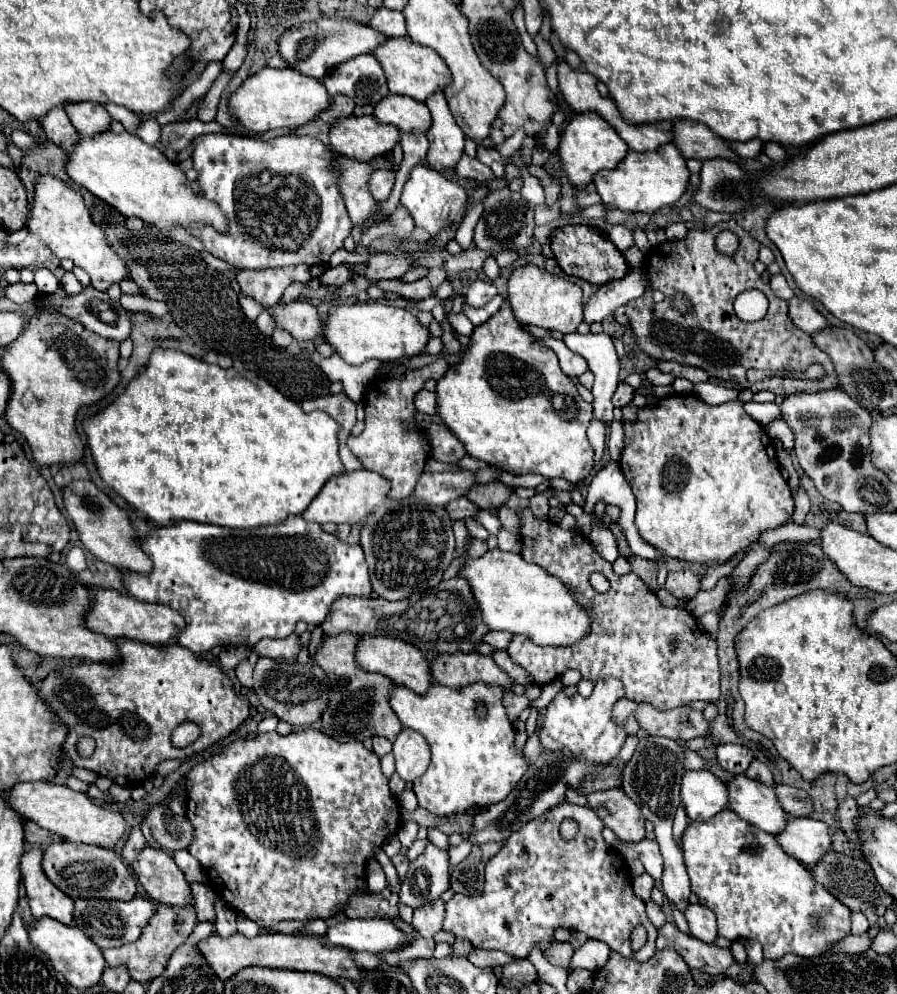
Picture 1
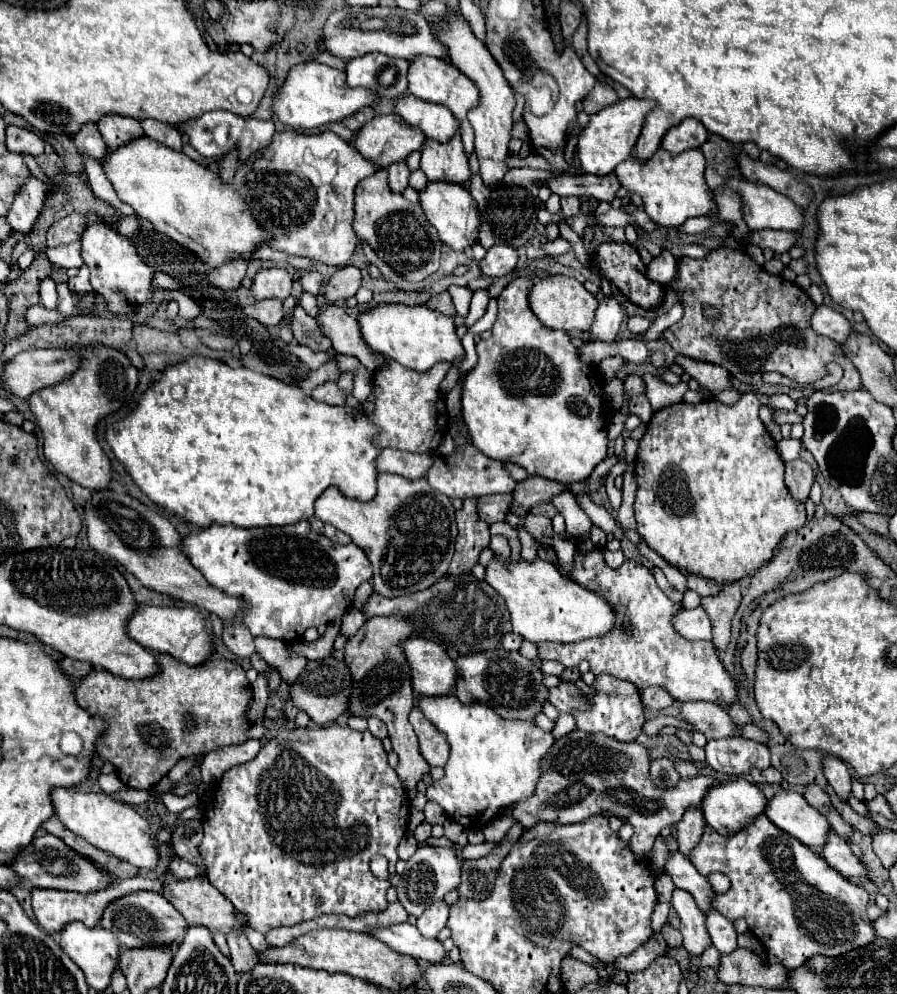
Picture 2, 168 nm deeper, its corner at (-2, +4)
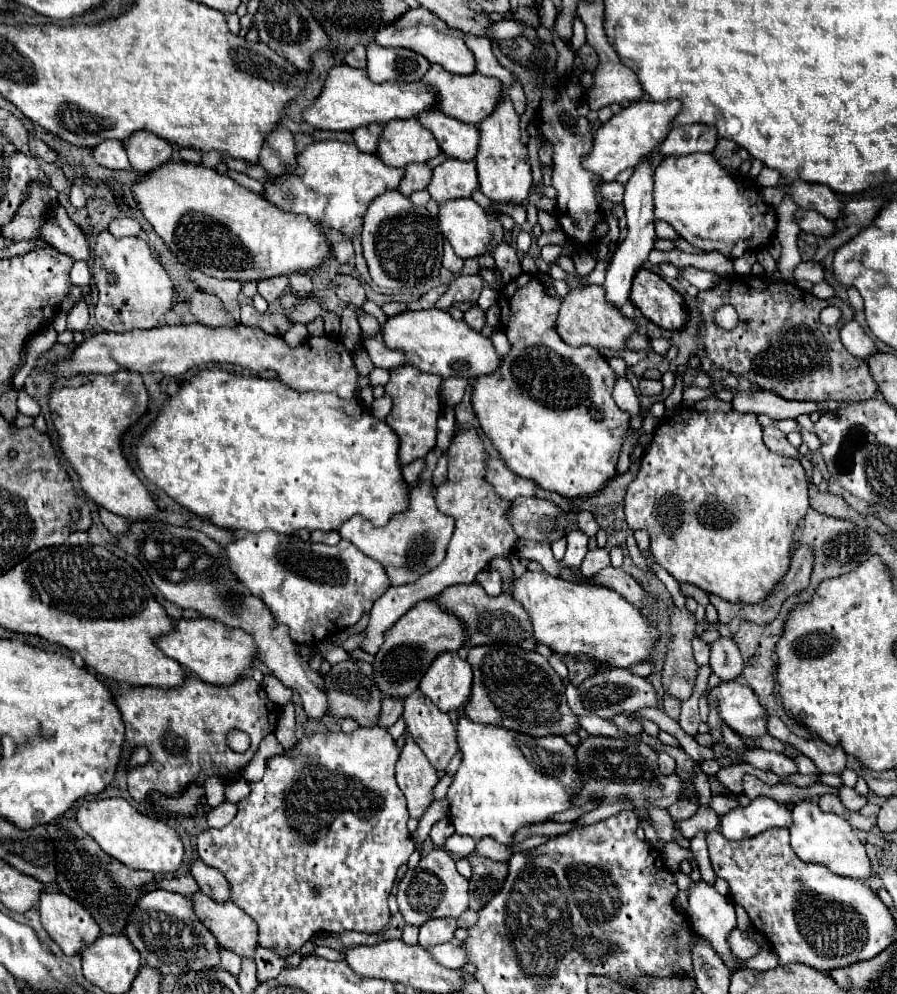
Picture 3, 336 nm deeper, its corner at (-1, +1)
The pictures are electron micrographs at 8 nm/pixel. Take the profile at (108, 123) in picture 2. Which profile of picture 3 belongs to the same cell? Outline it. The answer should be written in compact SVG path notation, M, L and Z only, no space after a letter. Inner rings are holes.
M137 133L137 137L133 137L125 149L133 169L139 173L151 173L175 159L173 145L161 141L159 137L149 137L149 133Z

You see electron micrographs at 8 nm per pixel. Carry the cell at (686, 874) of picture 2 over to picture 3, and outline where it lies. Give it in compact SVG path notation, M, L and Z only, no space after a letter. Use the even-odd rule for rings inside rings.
M703 881L699 883L691 883L689 887L689 923L693 927L695 933L699 933L701 937L705 937L711 947L717 951L717 955L723 959L723 963L729 967L729 971L739 971L741 969L741 961L731 953L729 949L729 933L737 927L735 923L735 909L733 909L733 901L729 901L729 897L723 897L717 893L717 889L713 885L705 885Z

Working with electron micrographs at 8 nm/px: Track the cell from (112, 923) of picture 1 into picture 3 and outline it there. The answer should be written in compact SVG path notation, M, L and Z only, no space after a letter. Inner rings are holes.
M163 889L145 893L129 917L125 935L129 937L133 947L137 947L143 961L163 975L183 975L187 971L221 967L221 959L217 955L221 945L205 925L201 927L201 921L193 911L191 897Z

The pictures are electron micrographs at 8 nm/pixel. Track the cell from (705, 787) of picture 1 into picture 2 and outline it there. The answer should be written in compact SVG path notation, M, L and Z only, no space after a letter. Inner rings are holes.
M722 780L712 784L702 800L702 814L708 826L720 834L732 834L764 812L766 796L748 780Z

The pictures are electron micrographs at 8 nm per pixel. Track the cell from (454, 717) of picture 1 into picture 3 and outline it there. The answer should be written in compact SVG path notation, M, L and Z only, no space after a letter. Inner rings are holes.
M467 717L457 723L457 741L463 751L463 761L455 773L453 785L447 791L449 799L449 819L459 835L469 835L475 841L483 837L493 837L503 845L515 843L515 833L521 827L531 827L549 821L555 813L571 807L571 797L581 791L583 777L579 763L575 759L575 747L565 741L565 737L529 737L525 733L513 733L509 729L493 729L489 725L477 725Z

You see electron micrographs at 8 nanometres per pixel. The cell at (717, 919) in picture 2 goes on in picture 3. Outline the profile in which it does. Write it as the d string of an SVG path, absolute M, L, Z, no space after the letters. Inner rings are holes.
M735 929L729 935L729 943L731 943L733 953L737 953L737 957L741 957L743 961L755 957L761 951L761 947L753 939L749 939L749 935L745 931L739 931L739 929Z

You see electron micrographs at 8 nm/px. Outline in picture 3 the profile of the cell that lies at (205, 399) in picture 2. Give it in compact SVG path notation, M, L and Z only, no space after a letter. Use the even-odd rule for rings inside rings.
M207 369L199 371L189 383L181 385L179 395L169 397L163 405L165 409L159 413L155 425L145 431L145 435L135 443L135 457L139 467L143 469L143 475L161 487L169 497L177 499L181 505L185 505L189 511L193 511L199 517L209 517L209 521L217 527L229 529L229 531L251 531L261 533L265 529L271 529L279 535L291 535L299 529L307 531L337 531L347 519L353 515L363 515L369 519L375 527L383 527L393 515L403 513L409 505L409 485L403 479L401 463L399 463L399 437L389 429L389 425L377 417L371 415L367 407L363 407L359 401L345 401L337 393L299 393L289 389L279 379L259 379L255 375L237 375L227 373L219 369Z

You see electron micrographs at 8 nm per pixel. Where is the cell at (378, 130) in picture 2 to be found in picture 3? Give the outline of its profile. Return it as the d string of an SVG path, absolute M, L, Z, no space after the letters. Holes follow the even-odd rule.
M417 119L389 121L381 133L377 155L385 165L405 167L409 163L425 163L441 153L433 133Z

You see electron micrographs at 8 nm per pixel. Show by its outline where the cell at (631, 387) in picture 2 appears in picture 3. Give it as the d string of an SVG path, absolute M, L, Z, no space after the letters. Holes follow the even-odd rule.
M641 379L639 391L641 391L641 395L651 397L651 395L659 395L663 391L663 385L661 385L661 381L655 381L655 379Z

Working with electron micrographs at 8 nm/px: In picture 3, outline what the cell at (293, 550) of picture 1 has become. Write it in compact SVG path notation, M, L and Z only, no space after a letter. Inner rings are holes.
M247 533L247 537L237 537L233 543L225 545L225 555L231 559L231 569L241 583L245 583L253 595L261 597L279 623L289 625L293 641L299 645L321 643L331 631L353 627L365 613L369 613L375 599L379 599L391 585L383 565L365 553L361 553L353 543L341 539L335 547L323 543L299 541L295 537L281 537L277 533Z

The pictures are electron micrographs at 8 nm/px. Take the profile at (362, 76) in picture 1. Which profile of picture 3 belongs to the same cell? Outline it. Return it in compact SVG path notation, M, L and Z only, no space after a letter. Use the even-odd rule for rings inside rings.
M367 45L367 71L371 81L419 81L429 71L431 63L405 47Z

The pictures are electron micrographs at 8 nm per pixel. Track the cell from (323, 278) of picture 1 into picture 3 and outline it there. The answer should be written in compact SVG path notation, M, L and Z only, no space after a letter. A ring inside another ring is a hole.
M291 273L289 275L289 285L293 291L301 293L301 295L307 295L313 291L313 283L311 283L311 277L305 275L305 273Z

